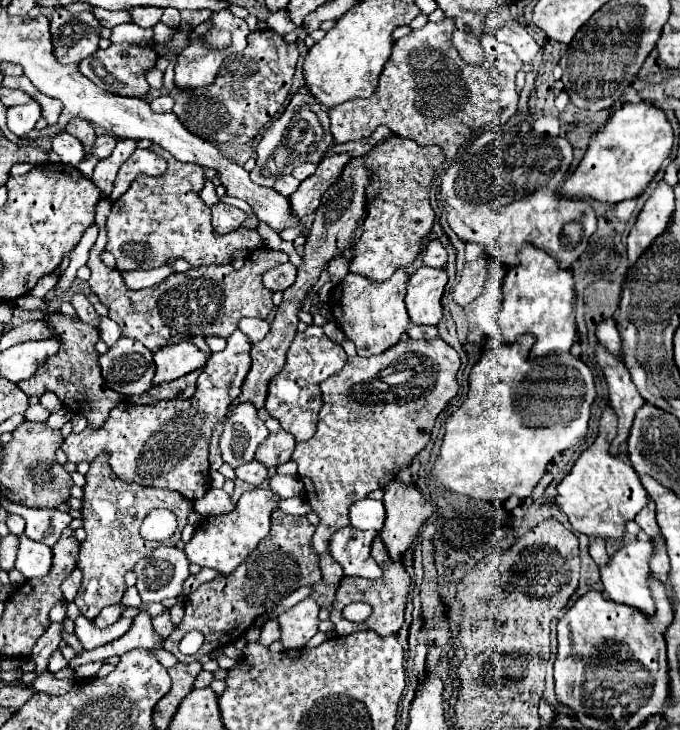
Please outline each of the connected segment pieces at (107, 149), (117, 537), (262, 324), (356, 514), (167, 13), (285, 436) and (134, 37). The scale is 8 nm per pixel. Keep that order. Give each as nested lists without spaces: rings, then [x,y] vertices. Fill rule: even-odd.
[[[102,133],[96,137],[96,143],[94,143],[94,149],[92,149],[92,155],[98,157],[98,159],[104,159],[112,153],[112,149],[116,147],[116,141],[118,137],[114,133]]]
[[[100,455],[86,475],[86,487],[84,487],[84,529],[88,533],[86,541],[80,545],[80,557],[78,567],[84,571],[82,587],[74,599],[80,613],[94,621],[102,607],[120,603],[126,583],[124,575],[138,563],[138,559],[144,559],[160,545],[176,545],[180,541],[180,533],[184,525],[188,523],[186,517],[192,511],[192,501],[178,495],[178,491],[170,489],[152,489],[152,487],[140,487],[140,485],[128,485],[116,479],[108,465],[108,457]],[[158,507],[166,507],[170,511],[176,511],[178,517],[178,529],[176,533],[166,541],[144,541],[140,535],[140,525],[144,517]]]
[[[244,317],[244,319],[240,319],[238,329],[242,329],[242,331],[252,339],[252,343],[258,343],[258,341],[270,331],[270,325],[268,325],[268,321],[264,321],[264,319]]]
[[[360,499],[350,507],[350,525],[356,529],[372,529],[380,533],[384,519],[386,519],[386,511],[382,501]]]
[[[174,8],[164,9],[164,13],[162,14],[162,17],[160,19],[160,21],[162,21],[164,24],[174,29],[179,28],[180,20],[180,12]]]
[[[278,431],[276,435],[270,435],[256,451],[256,459],[266,467],[266,469],[276,469],[278,465],[290,461],[292,451],[294,451],[294,437],[286,431]]]
[[[124,23],[112,29],[110,41],[112,43],[146,43],[146,41],[152,41],[152,29],[142,29],[134,23],[128,23],[128,25]]]

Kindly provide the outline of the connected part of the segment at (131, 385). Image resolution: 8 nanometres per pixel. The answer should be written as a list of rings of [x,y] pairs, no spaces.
[[[120,339],[106,355],[100,355],[102,377],[120,395],[150,391],[156,371],[152,351],[134,339]]]

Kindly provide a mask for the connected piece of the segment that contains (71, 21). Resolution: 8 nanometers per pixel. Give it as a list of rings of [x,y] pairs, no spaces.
[[[56,9],[50,17],[50,35],[54,43],[54,57],[60,63],[80,63],[98,49],[100,23],[90,11],[72,15],[70,11]]]

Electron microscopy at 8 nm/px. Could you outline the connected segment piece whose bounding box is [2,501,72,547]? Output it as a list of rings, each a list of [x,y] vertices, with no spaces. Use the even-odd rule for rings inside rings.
[[[10,501],[2,507],[10,513],[18,513],[26,521],[26,531],[24,531],[26,537],[30,537],[32,541],[46,543],[50,547],[60,539],[62,531],[72,521],[68,513],[62,513],[58,509],[30,509],[24,505],[14,505]]]

